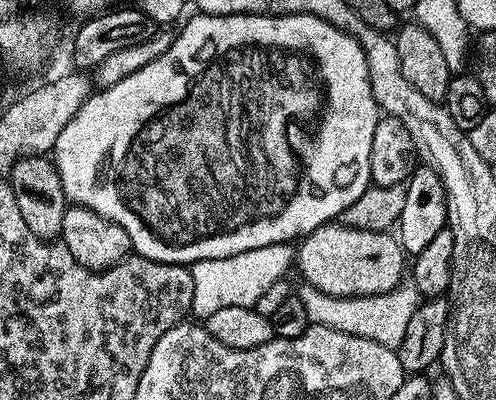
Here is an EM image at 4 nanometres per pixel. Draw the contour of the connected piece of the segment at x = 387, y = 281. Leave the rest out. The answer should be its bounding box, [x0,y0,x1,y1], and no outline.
[295,222,407,297]

